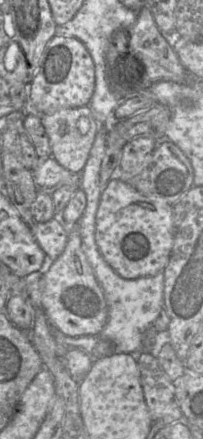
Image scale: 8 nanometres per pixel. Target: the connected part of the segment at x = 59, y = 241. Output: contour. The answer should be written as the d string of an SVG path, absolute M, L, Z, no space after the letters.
M52 218L47 222L34 222L29 227L42 250L51 260L62 254L68 241L68 232L63 224Z

